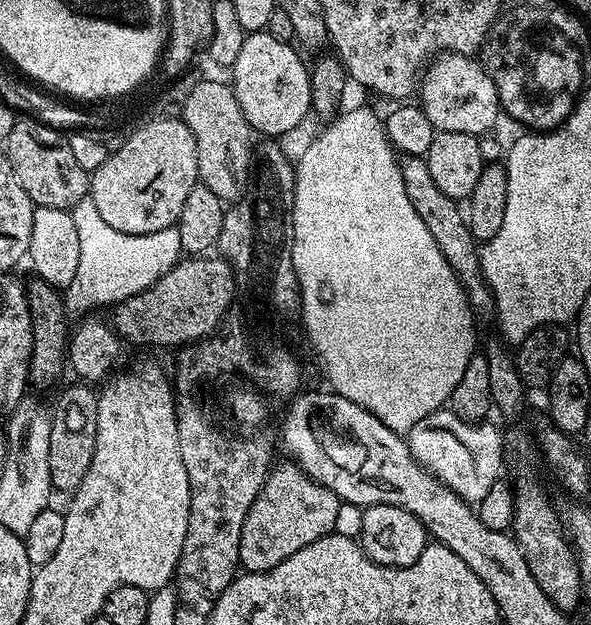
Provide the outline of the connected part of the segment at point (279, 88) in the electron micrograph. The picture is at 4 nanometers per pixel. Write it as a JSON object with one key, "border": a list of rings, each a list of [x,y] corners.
{"border":[[[266,30],[252,31],[243,40],[241,53],[237,53],[237,61],[230,68],[229,75],[235,96],[241,105],[241,113],[245,113],[245,121],[252,132],[287,135],[311,111],[311,73],[308,64],[303,64],[302,57],[293,48],[291,43],[277,41],[277,37],[268,35]]]}

